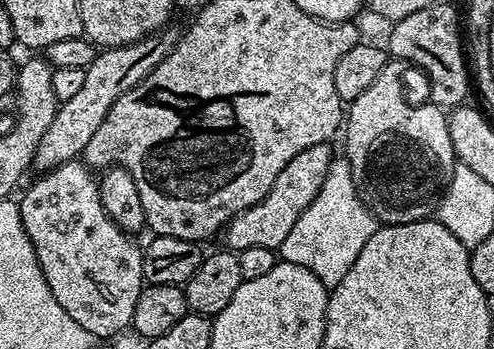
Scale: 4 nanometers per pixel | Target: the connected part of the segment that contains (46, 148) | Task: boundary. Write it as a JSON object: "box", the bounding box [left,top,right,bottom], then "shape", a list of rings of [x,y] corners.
{"box":[33,26,180,174],"shape":[[[168,26],[160,28],[154,36],[138,40],[135,44],[104,48],[96,54],[91,65],[86,68],[87,73],[81,91],[74,98],[60,103],[52,125],[49,126],[49,130],[45,130],[45,135],[37,146],[37,154],[33,161],[34,171],[37,170],[36,173],[39,174],[51,172],[65,162],[82,157],[85,146],[89,146],[89,138],[97,134],[97,129],[101,122],[105,122],[113,102],[117,102],[121,94],[133,90],[133,86],[140,84],[175,49],[180,35],[180,29]]]}

